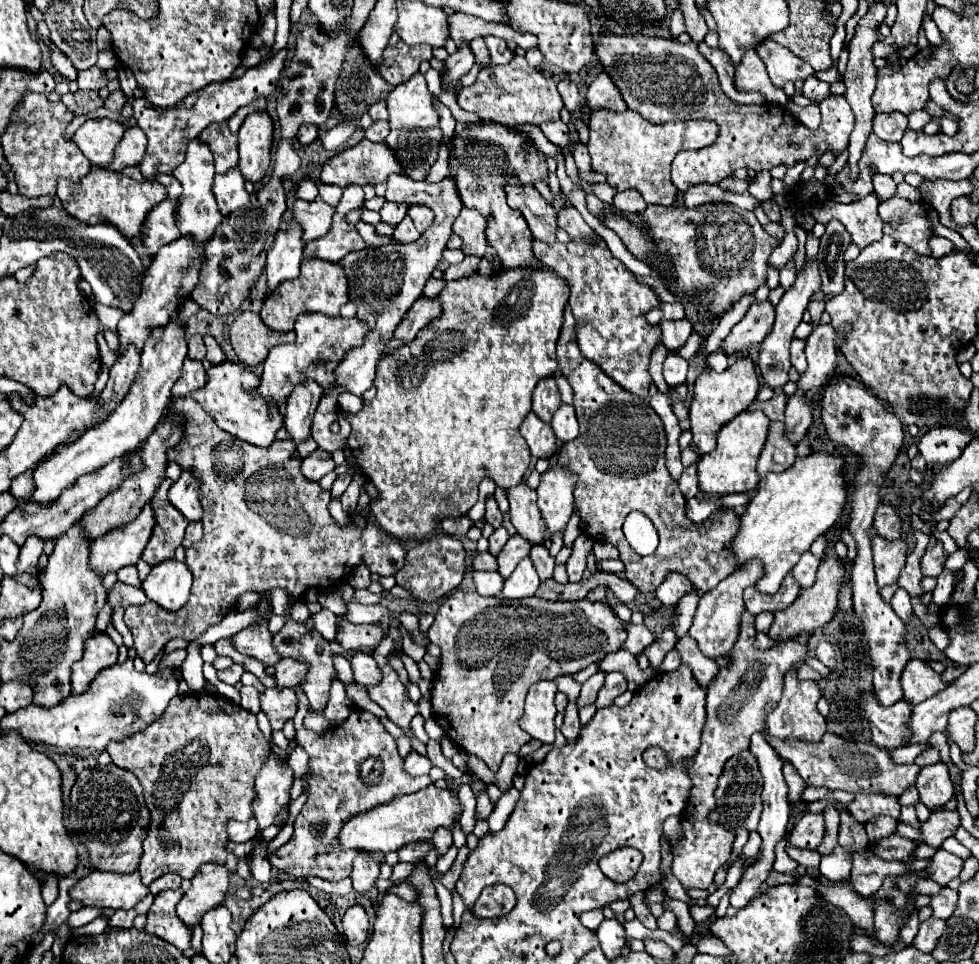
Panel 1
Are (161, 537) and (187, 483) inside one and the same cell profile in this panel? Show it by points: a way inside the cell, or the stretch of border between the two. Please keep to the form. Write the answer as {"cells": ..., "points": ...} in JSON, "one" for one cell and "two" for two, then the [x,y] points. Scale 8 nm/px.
{"cells":"two","points":[[173,482],[168,492],[168,498],[189,521]]}

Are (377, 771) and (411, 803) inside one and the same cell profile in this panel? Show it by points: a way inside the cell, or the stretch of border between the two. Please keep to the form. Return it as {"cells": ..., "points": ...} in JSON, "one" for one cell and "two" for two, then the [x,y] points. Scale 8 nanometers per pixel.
{"cells":"two","points":[[335,841],[338,837],[339,829],[352,816],[373,808],[375,805],[386,803],[396,796],[411,794],[433,785]]}

